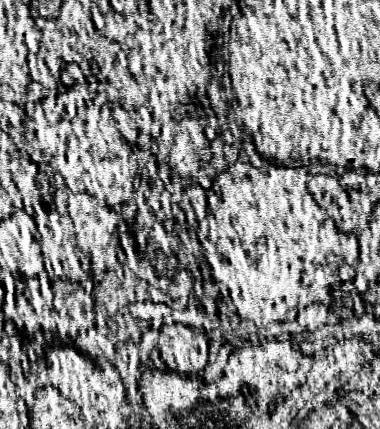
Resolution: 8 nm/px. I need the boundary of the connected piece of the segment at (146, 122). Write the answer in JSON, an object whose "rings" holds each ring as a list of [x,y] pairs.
{"rings":[[[140,106],[140,108],[136,110],[136,122],[138,122],[140,132],[146,134],[146,136],[150,136],[150,130],[152,130],[152,116],[150,116],[150,112],[148,112],[146,106]]]}

